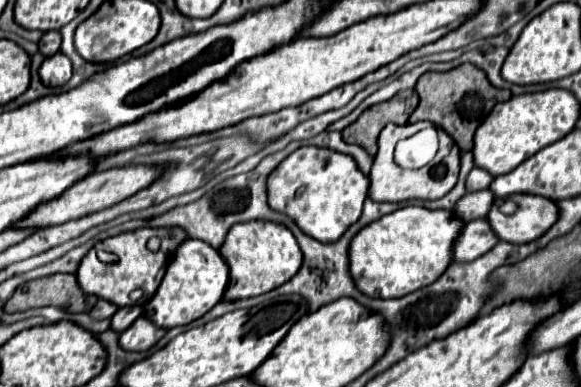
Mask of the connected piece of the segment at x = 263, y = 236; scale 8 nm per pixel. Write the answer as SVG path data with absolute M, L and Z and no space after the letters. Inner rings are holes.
M247 221L237 223L229 229L223 245L219 247L221 257L229 267L229 283L223 293L223 299L247 299L263 295L283 283L287 283L301 267L303 253L285 225L269 221Z

